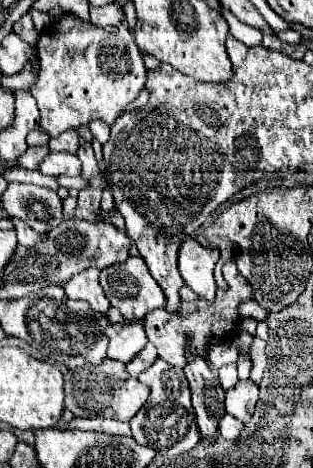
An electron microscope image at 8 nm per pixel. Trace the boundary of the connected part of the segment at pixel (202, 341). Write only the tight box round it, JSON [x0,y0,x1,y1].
[142,264,252,368]

